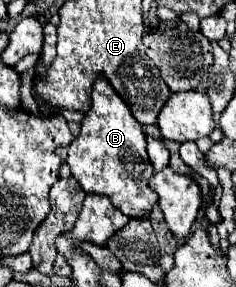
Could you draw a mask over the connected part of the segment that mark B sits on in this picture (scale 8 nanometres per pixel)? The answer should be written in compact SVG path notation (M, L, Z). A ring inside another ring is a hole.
M98 76L92 88L92 106L84 114L82 130L66 148L58 148L56 154L70 166L74 178L84 192L106 194L112 204L130 218L148 216L156 198L156 192L148 188L148 180L154 168L146 154L146 134L132 116L128 104L112 88L112 84Z

